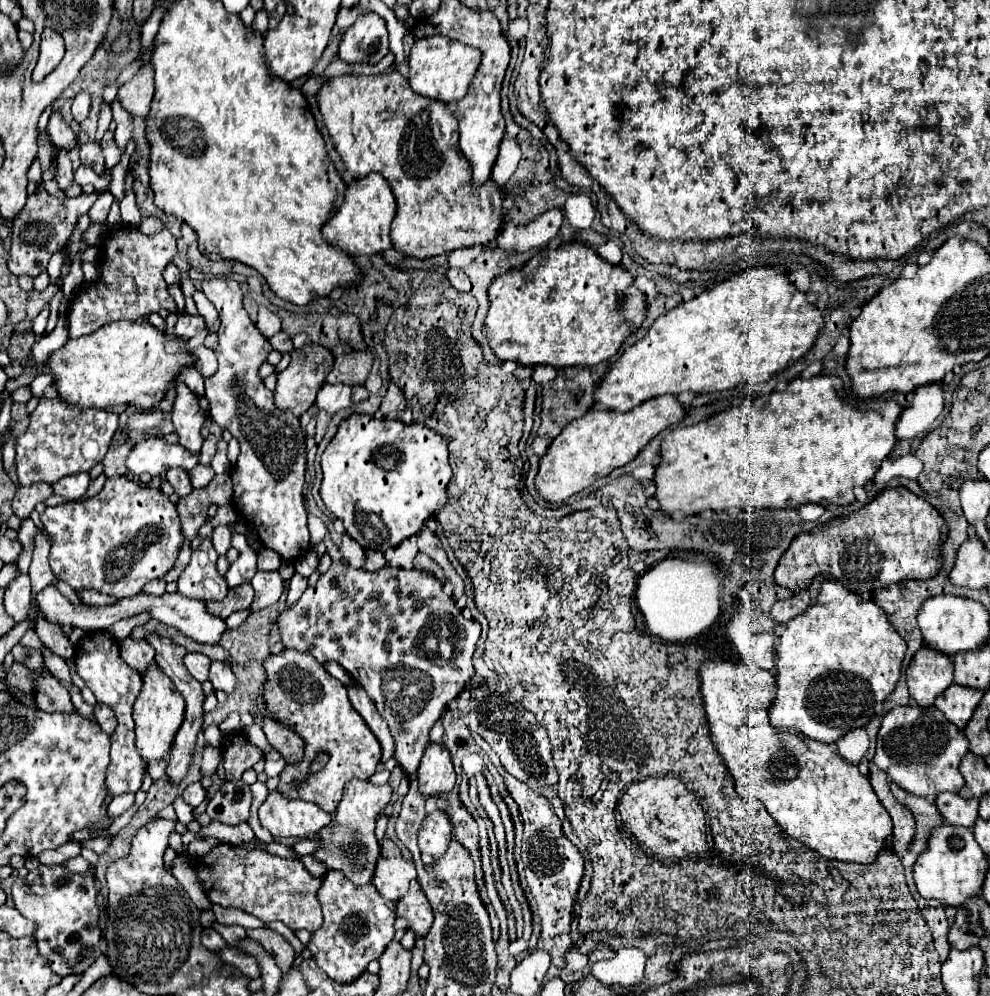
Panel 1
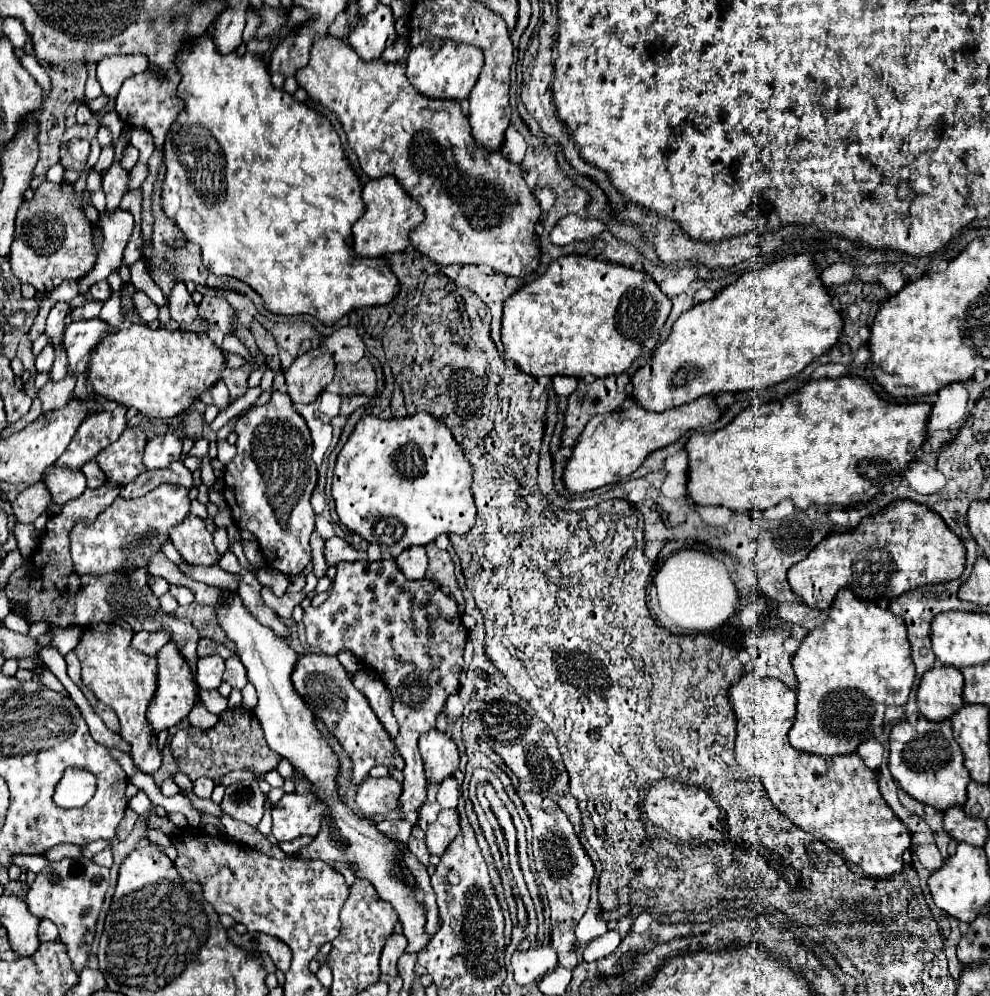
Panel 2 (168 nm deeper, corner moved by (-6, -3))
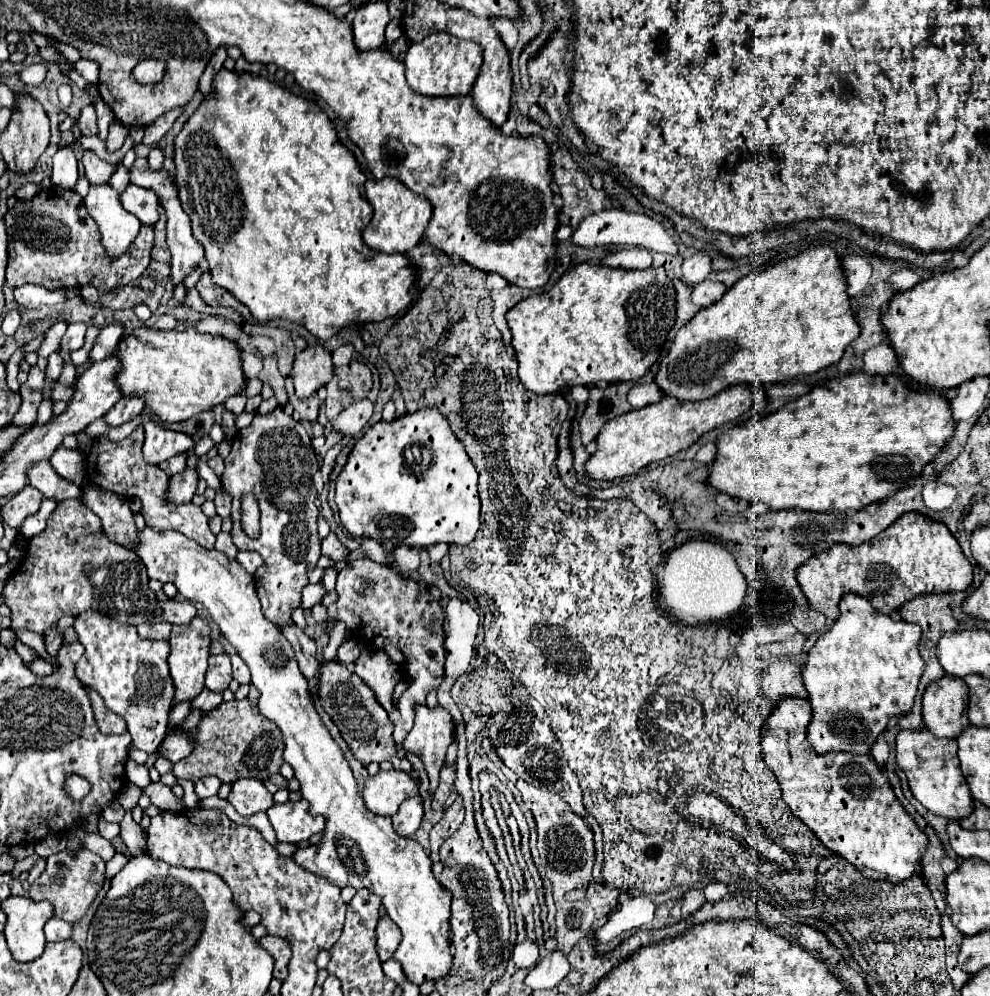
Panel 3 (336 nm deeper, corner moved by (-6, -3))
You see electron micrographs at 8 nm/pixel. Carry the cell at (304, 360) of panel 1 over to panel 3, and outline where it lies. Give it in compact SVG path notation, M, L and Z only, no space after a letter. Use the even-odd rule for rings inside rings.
M323 345L307 347L295 355L293 363L293 383L295 395L299 399L307 399L317 393L319 387L327 385L333 377L333 361L331 353Z

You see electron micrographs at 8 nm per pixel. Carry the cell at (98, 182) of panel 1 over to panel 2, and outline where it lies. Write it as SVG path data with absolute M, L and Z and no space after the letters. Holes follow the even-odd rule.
M113 145L105 147L105 149L101 151L101 157L99 157L97 165L95 165L95 171L99 173L99 171L103 171L103 169L109 169L109 165L113 163L113 155L115 155L115 151L113 151Z

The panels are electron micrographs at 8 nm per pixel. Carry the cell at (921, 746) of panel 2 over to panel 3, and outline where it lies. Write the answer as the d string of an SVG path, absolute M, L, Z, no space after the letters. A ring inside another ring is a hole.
M927 727L917 731L903 729L895 739L895 755L897 755L899 769L907 775L913 797L923 807L927 807L931 813L937 813L947 819L957 819L957 821L971 815L973 797L965 777L959 771L955 739L939 739Z

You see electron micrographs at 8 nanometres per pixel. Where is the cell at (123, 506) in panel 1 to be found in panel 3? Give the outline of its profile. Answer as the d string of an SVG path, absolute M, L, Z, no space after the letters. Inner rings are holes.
M185 469L183 473L175 475L169 479L169 489L165 493L165 499L169 505L183 505L189 503L195 495L195 487L197 487L197 471L195 469Z

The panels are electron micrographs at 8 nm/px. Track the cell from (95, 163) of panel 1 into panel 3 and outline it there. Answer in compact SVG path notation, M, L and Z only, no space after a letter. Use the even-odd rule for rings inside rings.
M129 183L123 193L119 193L121 205L131 211L133 215L139 217L141 223L153 225L159 215L157 215L157 195L151 189L141 189L139 185Z

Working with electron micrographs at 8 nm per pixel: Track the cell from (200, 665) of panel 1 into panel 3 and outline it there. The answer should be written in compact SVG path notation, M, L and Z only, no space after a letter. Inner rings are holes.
M227 653L211 655L209 657L209 669L205 675L205 687L209 691L225 691L231 681L231 661Z

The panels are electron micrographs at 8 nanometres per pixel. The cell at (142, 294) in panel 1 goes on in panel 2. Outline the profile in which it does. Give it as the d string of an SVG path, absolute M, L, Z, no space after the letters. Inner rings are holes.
M99 319L89 321L75 321L67 325L65 331L65 351L67 351L67 375L75 375L75 363L85 357L97 341L107 333L107 325Z

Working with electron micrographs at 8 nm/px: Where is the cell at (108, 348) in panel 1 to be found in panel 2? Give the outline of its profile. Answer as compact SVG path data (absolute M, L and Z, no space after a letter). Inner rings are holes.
M131 325L129 329L107 335L91 353L89 365L89 385L97 395L103 395L107 401L115 401L125 407L135 407L145 417L171 419L185 413L203 391L213 387L221 379L221 369L225 367L225 355L205 333L187 333L187 331L169 331L165 327L151 329L149 325Z

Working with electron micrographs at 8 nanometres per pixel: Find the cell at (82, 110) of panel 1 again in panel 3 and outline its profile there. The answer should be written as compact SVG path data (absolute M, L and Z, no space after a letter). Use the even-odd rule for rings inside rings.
M89 105L81 111L77 119L77 127L83 135L97 135L97 117L95 117L95 107Z

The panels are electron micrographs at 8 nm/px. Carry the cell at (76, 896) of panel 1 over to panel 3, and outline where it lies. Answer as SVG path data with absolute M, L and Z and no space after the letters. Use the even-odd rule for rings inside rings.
M81 849L77 853L67 853L67 851L59 851L51 857L47 857L47 867L45 871L39 875L39 879L31 885L29 889L29 897L33 901L49 901L53 905L53 915L71 923L71 925L77 925L89 905L95 901L97 893L103 889L103 883L105 883L105 861L91 853L89 849Z

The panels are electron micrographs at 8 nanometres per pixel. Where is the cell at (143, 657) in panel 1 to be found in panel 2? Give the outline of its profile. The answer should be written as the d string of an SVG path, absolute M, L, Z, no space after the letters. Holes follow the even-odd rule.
M137 631L133 635L133 647L137 651L143 651L145 655L155 655L171 637L167 631Z

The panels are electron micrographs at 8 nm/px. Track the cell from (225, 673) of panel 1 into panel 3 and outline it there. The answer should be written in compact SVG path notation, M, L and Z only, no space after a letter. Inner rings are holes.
M231 655L231 663L233 663L233 679L237 679L239 683L249 683L249 671L243 659L239 655Z

